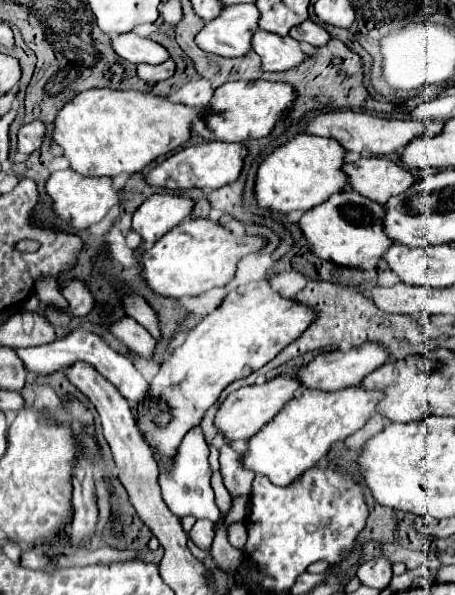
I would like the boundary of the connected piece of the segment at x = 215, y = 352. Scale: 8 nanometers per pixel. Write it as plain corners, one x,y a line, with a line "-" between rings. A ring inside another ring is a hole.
267,279
231,289
223,303
199,321
201,327
191,329
185,343
175,347
169,359
161,363
159,373
149,383
149,401
133,407
135,423
143,433
143,439
159,449
161,463
171,463
185,433
201,423
205,411
219,399
229,383
245,379
269,363
285,345
295,341
311,321
313,309
283,299
271,289
-
163,405
169,409
171,421
161,427
155,423
155,413
159,413

